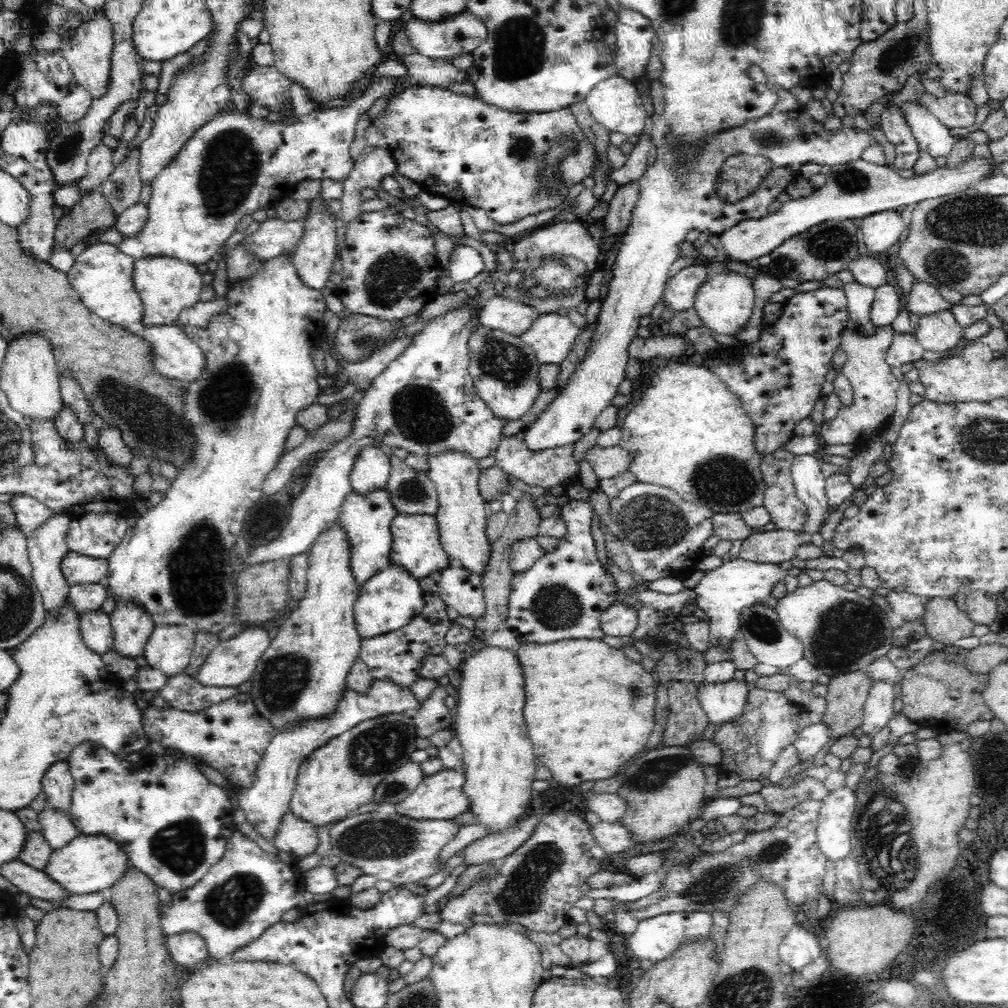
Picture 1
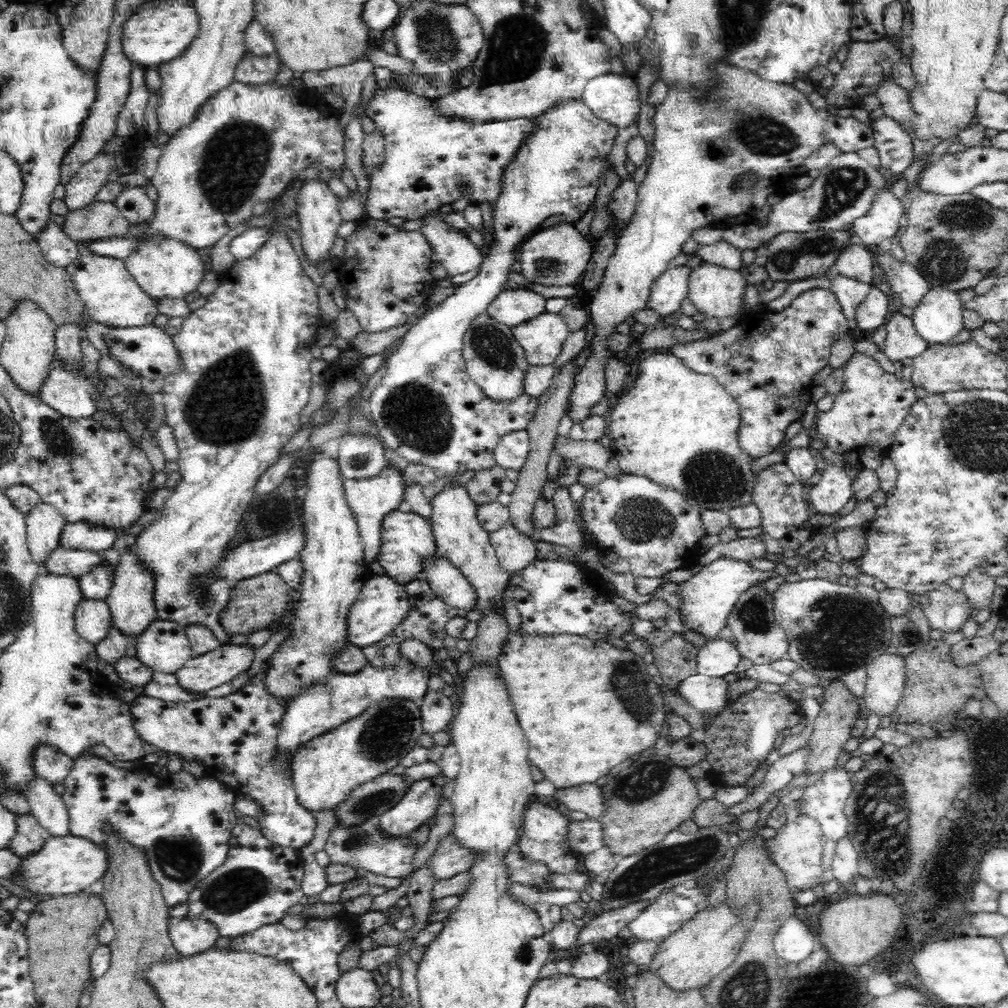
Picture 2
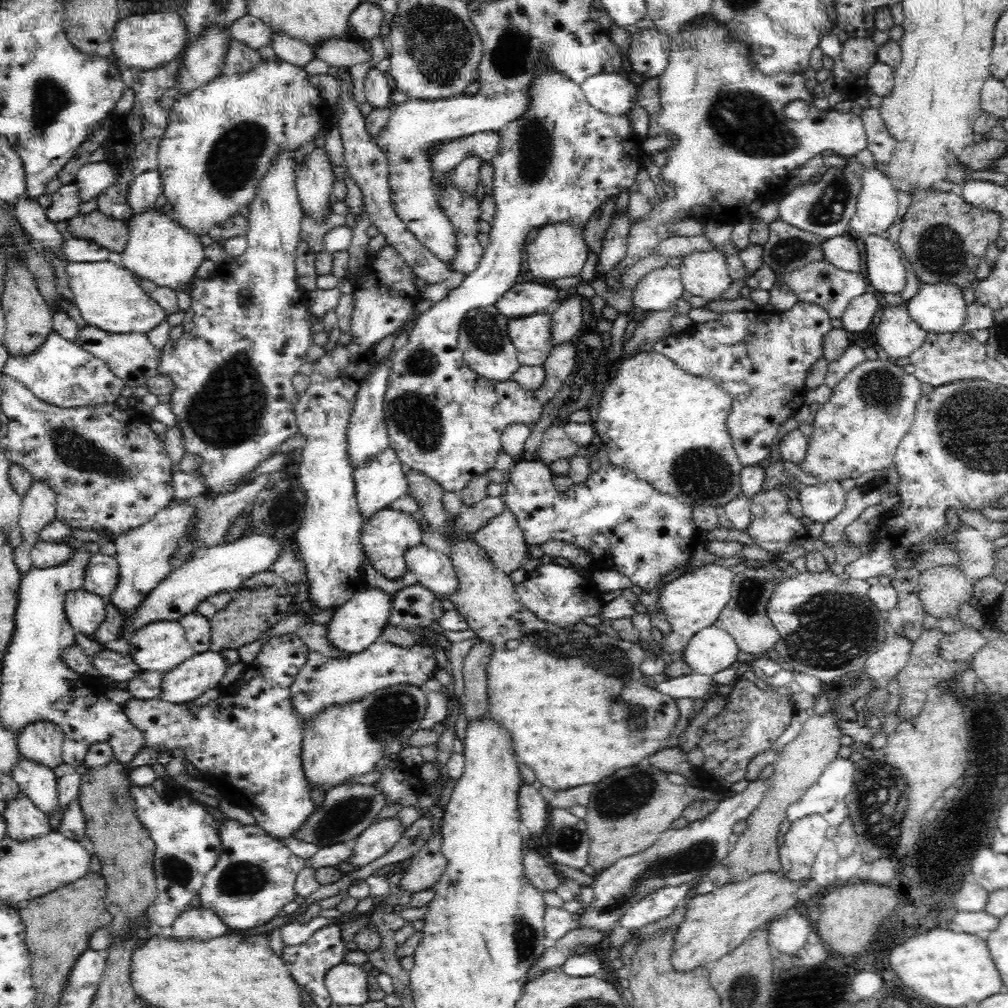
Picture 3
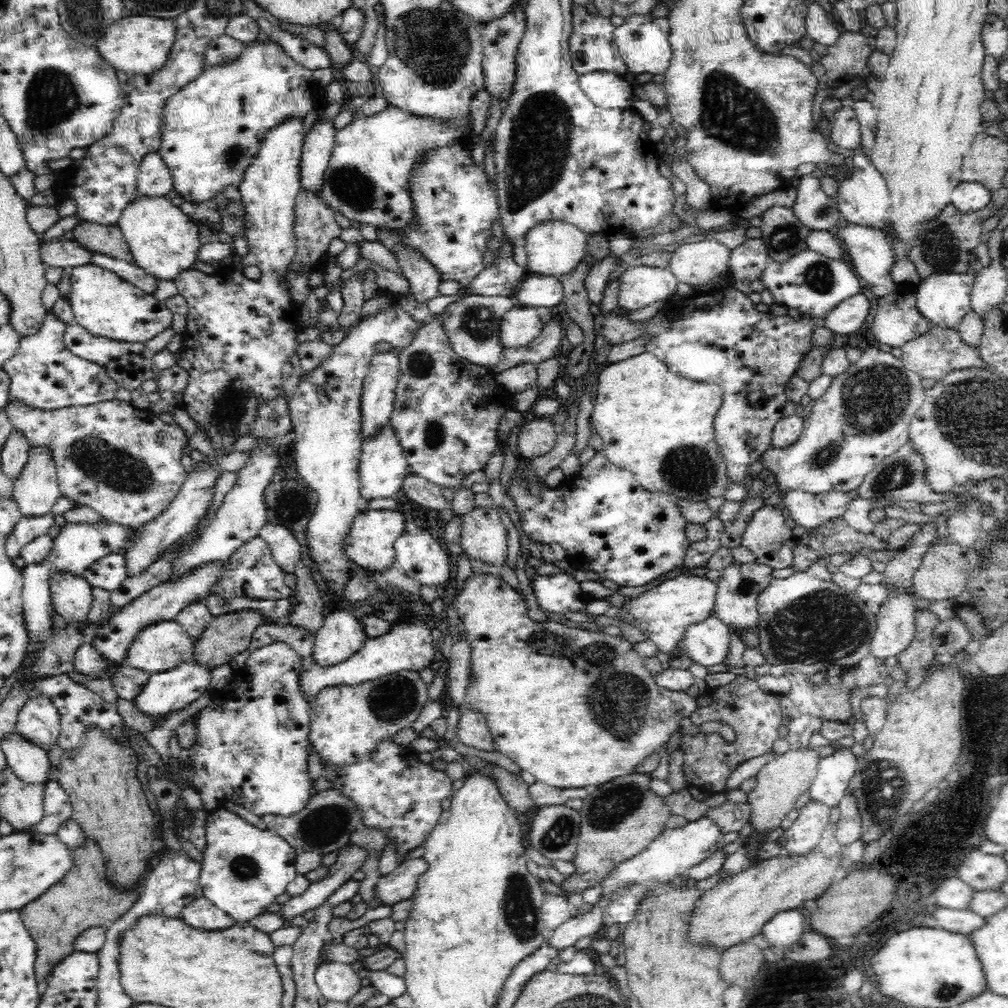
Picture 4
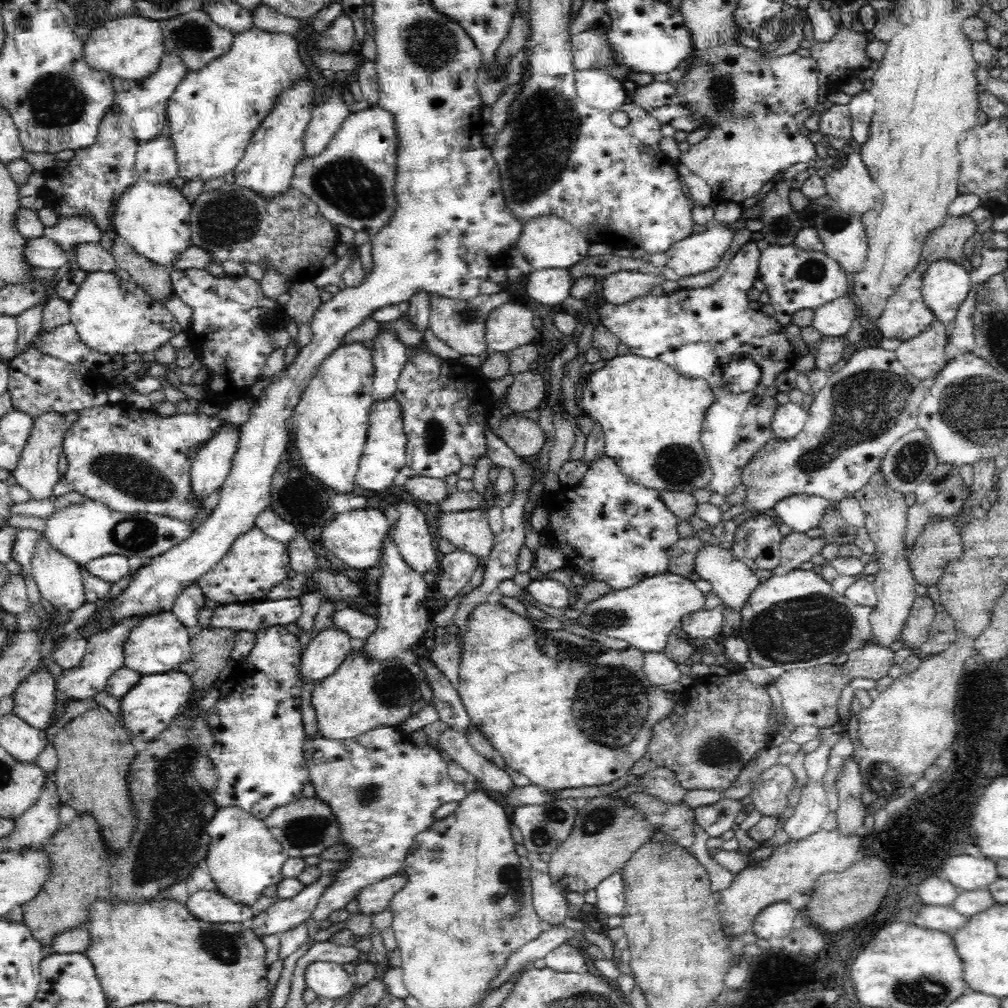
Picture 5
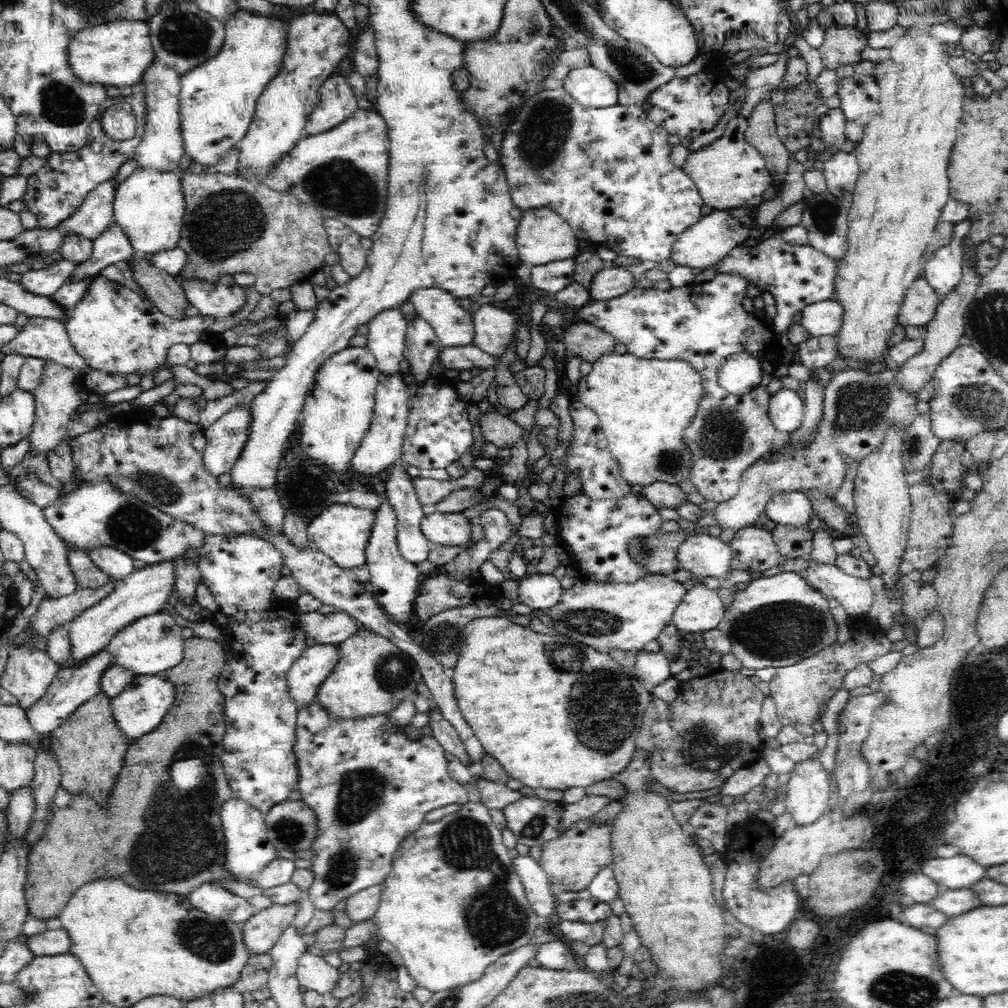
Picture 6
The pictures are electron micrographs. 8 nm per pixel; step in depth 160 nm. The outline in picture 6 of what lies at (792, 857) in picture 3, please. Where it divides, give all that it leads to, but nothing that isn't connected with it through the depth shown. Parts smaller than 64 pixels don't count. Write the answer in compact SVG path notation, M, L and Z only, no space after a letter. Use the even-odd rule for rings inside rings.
M819 760L796 763L790 771L785 805L791 813L792 825L804 826L824 815L830 796L828 773Z

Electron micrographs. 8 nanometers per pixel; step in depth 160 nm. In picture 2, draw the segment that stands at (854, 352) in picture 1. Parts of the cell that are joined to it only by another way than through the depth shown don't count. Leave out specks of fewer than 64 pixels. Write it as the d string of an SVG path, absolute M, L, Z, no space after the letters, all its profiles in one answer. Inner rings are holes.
M855 351L843 369L842 390L834 395L832 408L826 412L820 412L816 421L817 437L826 443L825 449L820 450L821 455L827 461L827 465L844 468L845 464L849 463L859 471L865 468L876 470L882 464L881 460L888 457L890 445L895 439L895 432L908 416L912 404L918 400L914 395L914 386L908 379L904 377L898 379L894 373L886 372L874 357L862 351Z

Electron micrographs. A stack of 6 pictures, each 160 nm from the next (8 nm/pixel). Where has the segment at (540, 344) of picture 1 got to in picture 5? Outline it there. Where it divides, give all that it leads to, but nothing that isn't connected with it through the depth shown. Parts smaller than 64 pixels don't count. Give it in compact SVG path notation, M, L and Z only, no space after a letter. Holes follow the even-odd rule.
M514 301L492 310L486 318L486 345L489 352L510 352L524 344L532 344L538 336L534 317L534 311Z

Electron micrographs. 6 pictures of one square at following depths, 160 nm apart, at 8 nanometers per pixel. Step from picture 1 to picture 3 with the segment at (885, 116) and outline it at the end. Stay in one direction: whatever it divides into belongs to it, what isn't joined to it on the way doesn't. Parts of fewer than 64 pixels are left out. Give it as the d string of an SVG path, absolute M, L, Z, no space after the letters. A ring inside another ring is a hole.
M872 107L864 109L861 112L861 118L866 128L868 150L873 152L876 162L888 166L890 158L894 154L896 138L893 138L893 135L890 134L888 126L878 109Z

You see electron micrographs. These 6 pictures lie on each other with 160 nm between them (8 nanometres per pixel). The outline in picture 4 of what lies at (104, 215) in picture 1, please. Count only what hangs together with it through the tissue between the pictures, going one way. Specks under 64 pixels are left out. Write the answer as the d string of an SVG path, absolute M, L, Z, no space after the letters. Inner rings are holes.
M81 221L71 231L73 240L88 250L135 264L128 243L118 225Z

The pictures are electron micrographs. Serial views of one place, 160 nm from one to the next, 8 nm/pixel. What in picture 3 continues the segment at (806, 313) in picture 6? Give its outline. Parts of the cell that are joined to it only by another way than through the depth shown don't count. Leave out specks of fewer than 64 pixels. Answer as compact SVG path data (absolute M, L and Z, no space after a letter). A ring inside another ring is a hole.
M866 292L848 304L844 314L840 316L842 328L848 332L862 332L872 324L878 310L880 310L878 298L874 294Z

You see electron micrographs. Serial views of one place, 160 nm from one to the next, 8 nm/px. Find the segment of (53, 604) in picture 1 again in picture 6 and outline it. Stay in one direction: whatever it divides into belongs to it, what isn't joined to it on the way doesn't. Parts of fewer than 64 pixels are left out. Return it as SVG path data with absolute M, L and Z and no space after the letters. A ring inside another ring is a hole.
M46 359L44 366L44 376L42 382L38 384L38 388L34 388L35 396L35 421L33 422L28 442L30 448L28 454L30 456L44 456L48 454L62 442L66 430L68 430L68 422L72 418L75 409L84 404L79 399L78 388L79 373L66 368L61 364L56 364L53 360Z

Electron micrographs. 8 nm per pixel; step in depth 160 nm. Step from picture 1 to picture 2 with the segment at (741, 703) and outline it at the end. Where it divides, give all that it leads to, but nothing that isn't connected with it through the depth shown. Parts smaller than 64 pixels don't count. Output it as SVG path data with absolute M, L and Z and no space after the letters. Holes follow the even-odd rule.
M695 673L686 678L677 692L698 712L719 715L728 706L729 683L724 678L711 678Z

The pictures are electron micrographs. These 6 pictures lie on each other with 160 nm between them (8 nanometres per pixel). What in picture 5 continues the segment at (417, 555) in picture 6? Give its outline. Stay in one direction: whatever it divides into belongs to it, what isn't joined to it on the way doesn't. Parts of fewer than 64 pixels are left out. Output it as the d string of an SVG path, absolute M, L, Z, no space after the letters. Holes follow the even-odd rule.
M404 500L398 502L395 508L398 520L394 522L391 534L400 555L412 571L420 575L430 573L439 561L424 513Z

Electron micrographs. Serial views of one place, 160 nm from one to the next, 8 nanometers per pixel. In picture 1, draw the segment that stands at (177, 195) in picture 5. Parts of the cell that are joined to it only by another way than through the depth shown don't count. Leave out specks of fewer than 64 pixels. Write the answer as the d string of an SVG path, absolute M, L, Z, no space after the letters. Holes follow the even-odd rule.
M150 256L150 258L135 259L133 283L143 302L143 326L170 326L179 319L180 312L200 301L202 292L202 274L196 264L182 262L177 258L167 256Z

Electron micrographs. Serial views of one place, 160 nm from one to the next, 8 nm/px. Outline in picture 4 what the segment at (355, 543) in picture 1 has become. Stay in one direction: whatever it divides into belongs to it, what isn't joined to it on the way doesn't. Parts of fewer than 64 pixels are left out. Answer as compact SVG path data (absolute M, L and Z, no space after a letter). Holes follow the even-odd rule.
M388 424L374 434L372 438L363 440L361 444L361 457L359 464L360 494L365 501L376 500L376 498L392 498L400 491L404 479L409 475L408 463L403 453L402 445Z

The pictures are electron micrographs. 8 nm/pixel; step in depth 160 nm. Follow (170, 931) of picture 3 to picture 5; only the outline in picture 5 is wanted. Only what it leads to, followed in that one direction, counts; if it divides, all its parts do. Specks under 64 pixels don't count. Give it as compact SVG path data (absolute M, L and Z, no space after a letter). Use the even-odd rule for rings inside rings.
M198 890L185 903L189 913L204 922L236 922L247 924L254 916L250 906L232 902L216 891Z

